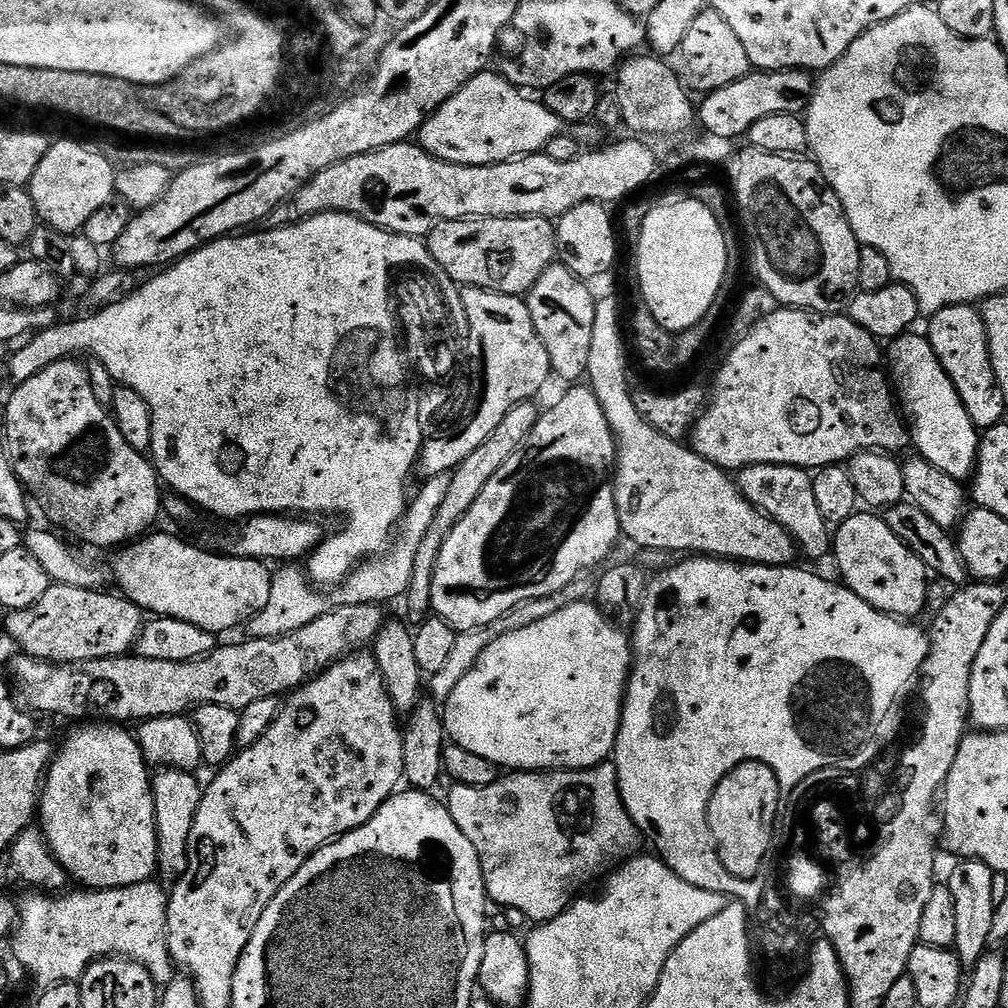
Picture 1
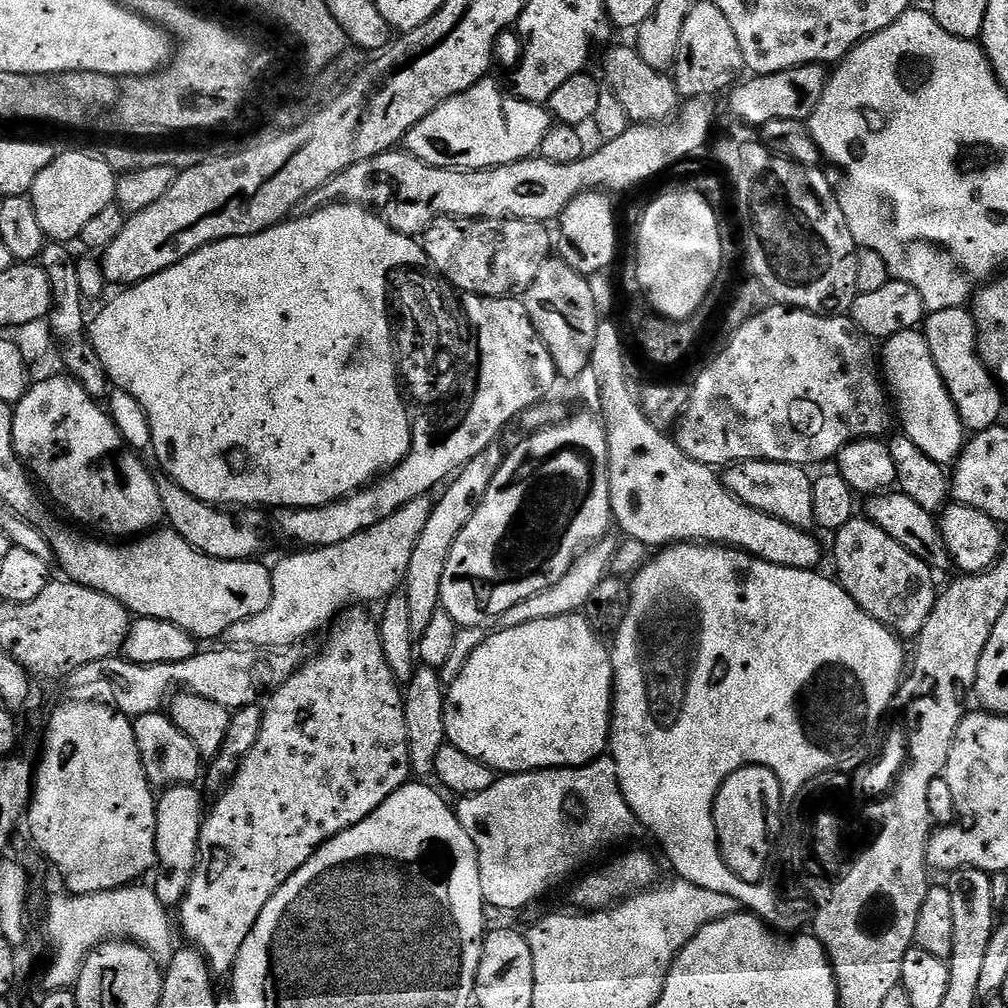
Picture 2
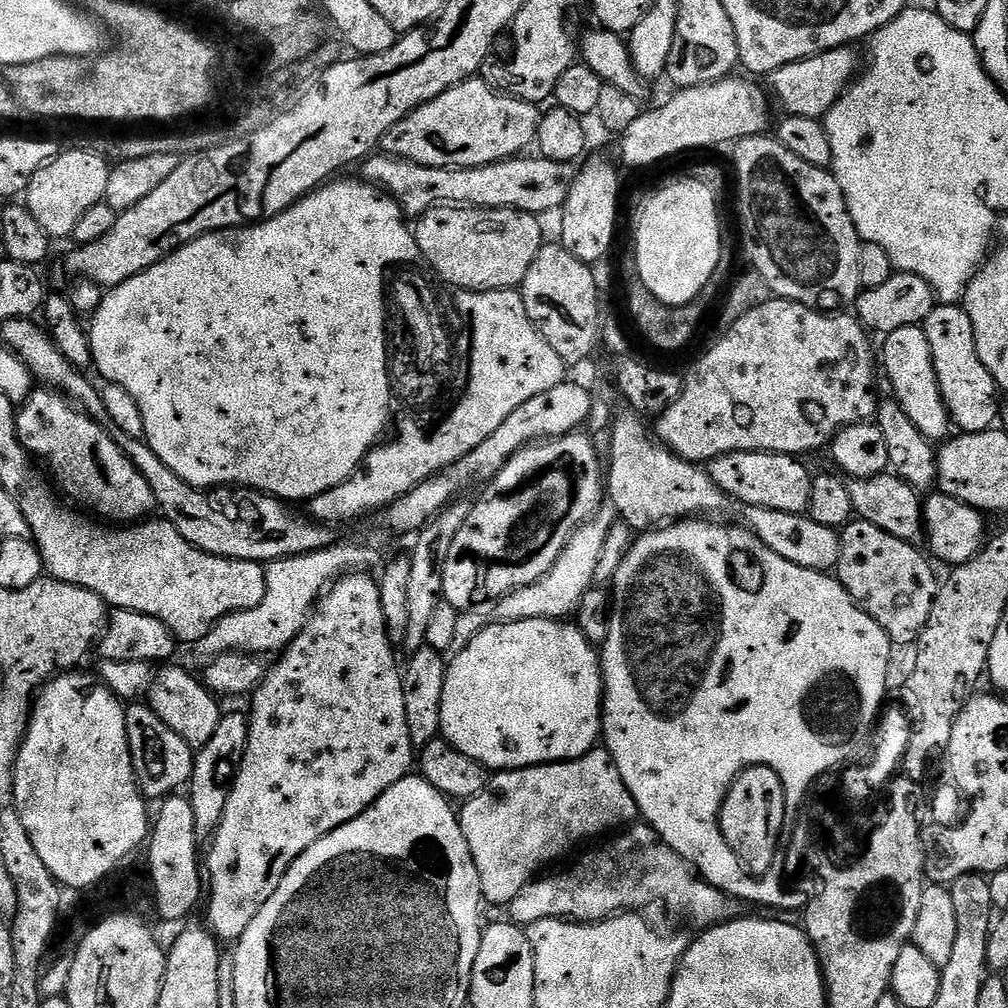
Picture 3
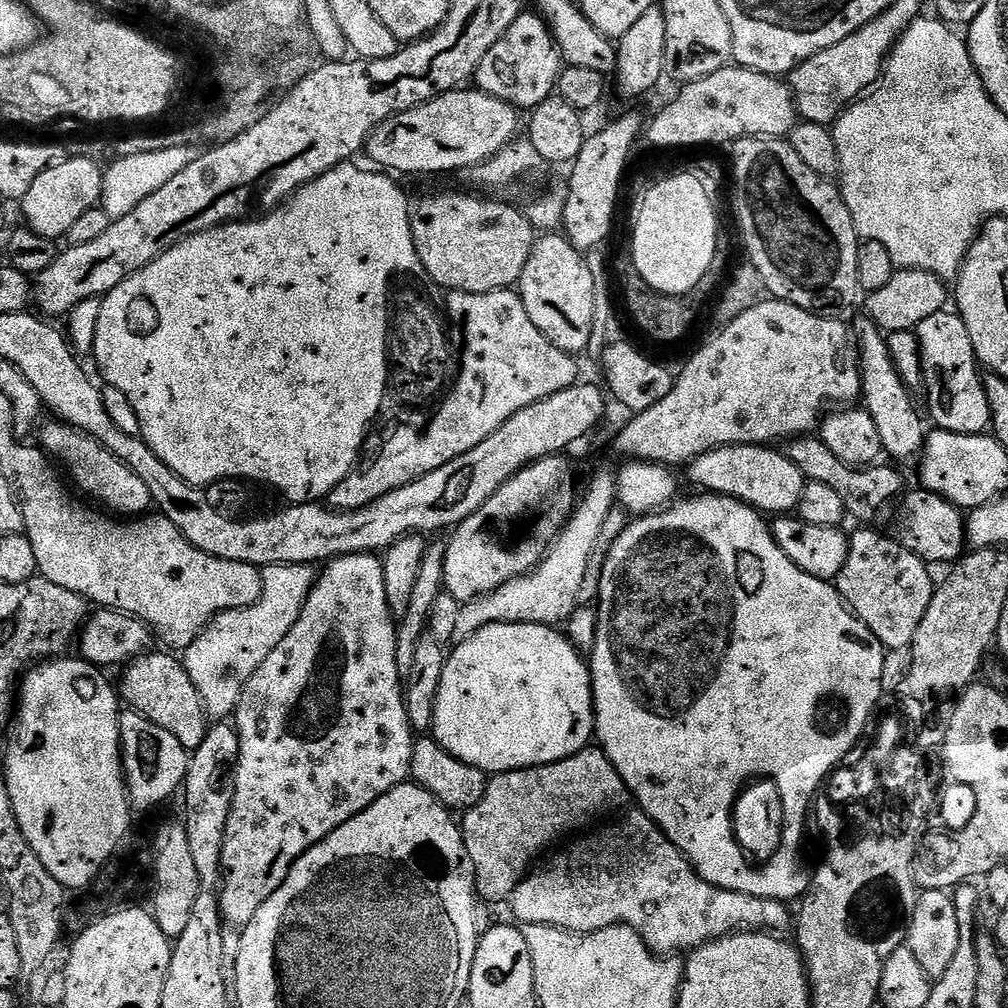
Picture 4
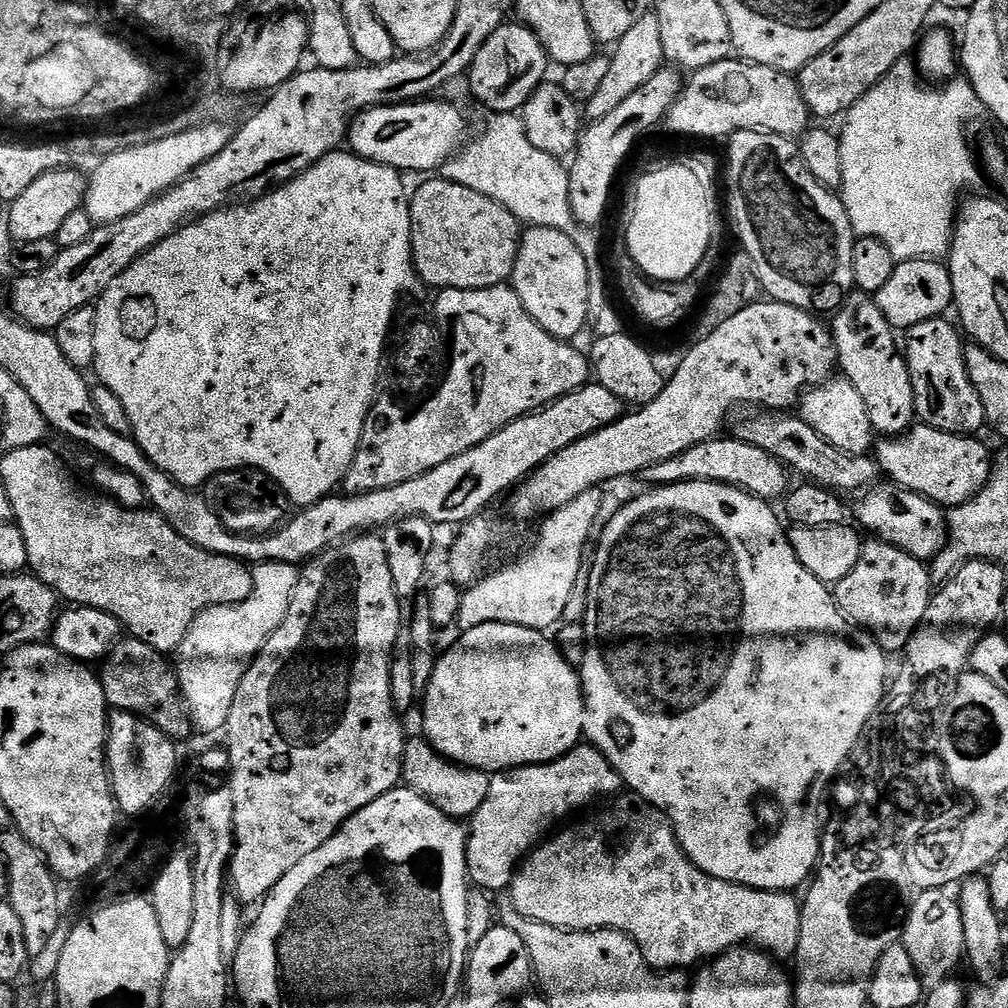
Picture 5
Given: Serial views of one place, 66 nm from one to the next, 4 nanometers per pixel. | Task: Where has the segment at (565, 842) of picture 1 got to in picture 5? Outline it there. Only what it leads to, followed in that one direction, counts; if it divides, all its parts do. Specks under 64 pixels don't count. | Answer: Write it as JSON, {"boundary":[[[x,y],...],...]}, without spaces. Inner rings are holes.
{"boundary":[[[588,742],[571,748],[565,756],[548,764],[528,764],[524,768],[509,768],[495,773],[490,782],[490,794],[486,794],[486,802],[482,802],[470,817],[472,829],[469,827],[466,832],[471,883],[489,894],[503,888],[505,891],[511,885],[517,868],[541,843],[545,834],[567,821],[571,812],[603,796],[615,797],[621,791],[619,788],[622,788],[622,781],[614,766]]]}

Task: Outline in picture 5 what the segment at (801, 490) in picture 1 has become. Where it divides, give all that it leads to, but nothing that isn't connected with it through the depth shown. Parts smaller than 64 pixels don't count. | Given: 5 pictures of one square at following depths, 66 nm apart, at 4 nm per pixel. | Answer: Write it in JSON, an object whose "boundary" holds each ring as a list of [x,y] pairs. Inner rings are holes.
{"boundary":[[[721,434],[712,440],[698,442],[698,446],[690,446],[690,450],[682,454],[674,454],[674,458],[654,462],[643,472],[642,480],[645,480],[645,485],[648,486],[677,484],[687,480],[709,480],[729,484],[763,500],[776,502],[776,499],[779,501],[787,497],[790,491],[788,476],[790,477],[789,469],[770,454],[766,454],[766,450],[758,450],[758,446],[750,446],[750,442],[737,440],[735,435]]]}

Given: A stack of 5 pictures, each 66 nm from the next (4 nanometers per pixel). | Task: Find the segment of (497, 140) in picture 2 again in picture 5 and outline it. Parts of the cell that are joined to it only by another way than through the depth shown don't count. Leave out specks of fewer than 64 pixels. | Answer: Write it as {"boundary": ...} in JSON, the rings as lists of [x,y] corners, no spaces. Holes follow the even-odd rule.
{"boundary":[[[436,99],[409,101],[406,104],[380,105],[367,108],[353,117],[349,125],[348,146],[357,156],[376,164],[388,165],[399,172],[426,172],[443,167],[469,143],[470,122],[467,116],[456,106],[448,102],[436,102]]]}

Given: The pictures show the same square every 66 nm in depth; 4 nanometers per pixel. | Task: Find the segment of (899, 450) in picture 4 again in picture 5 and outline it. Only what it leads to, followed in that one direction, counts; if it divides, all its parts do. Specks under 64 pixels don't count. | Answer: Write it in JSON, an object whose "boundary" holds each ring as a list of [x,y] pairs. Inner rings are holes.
{"boundary":[[[856,290],[840,305],[831,320],[830,331],[832,339],[836,342],[839,367],[842,372],[844,368],[843,375],[852,383],[854,390],[858,390],[858,394],[862,394],[862,402],[866,402],[866,414],[870,414],[873,433],[881,432],[879,435],[884,438],[904,435],[909,428],[917,423],[916,403],[905,353],[902,351],[901,345],[900,348],[896,345],[897,333],[892,324],[886,322],[886,314],[882,314],[882,310],[869,293]]]}

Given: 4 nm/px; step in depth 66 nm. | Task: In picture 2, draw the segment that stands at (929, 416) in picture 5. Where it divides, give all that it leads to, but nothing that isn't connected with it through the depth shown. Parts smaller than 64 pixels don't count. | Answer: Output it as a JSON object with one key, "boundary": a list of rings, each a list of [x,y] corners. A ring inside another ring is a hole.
{"boundary":[[[962,307],[928,312],[922,325],[922,331],[926,342],[929,343],[934,364],[938,368],[938,374],[941,375],[942,382],[945,383],[946,390],[949,391],[950,398],[953,399],[954,406],[961,416],[961,422],[964,423],[965,429],[969,433],[975,434],[987,428],[997,427],[1001,423],[1000,415],[1004,412],[1005,393],[1002,391],[996,377],[988,371],[984,359],[980,357],[980,348],[976,344],[976,319],[972,317],[971,311],[967,307]]]}

